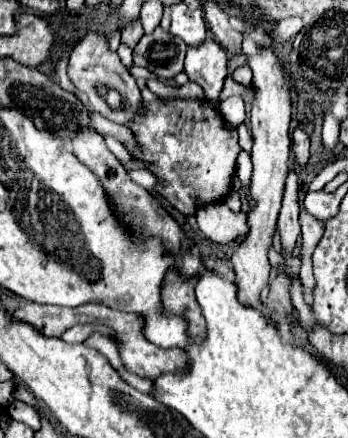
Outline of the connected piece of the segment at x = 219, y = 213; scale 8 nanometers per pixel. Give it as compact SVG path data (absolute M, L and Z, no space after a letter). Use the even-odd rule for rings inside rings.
M212 203L212 207L200 207L200 211L196 211L196 219L200 231L208 239L218 243L228 243L248 231L246 213L234 213L232 209L228 209L226 203Z

